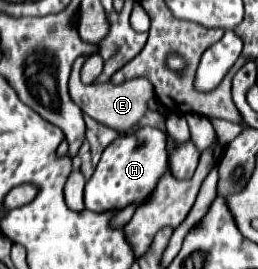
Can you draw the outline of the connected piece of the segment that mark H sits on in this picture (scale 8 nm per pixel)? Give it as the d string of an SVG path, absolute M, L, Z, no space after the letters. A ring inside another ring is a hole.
M141 127L137 131L119 135L101 155L93 177L85 185L85 209L95 213L121 211L127 205L143 205L155 191L159 179L167 171L165 133L155 127Z

